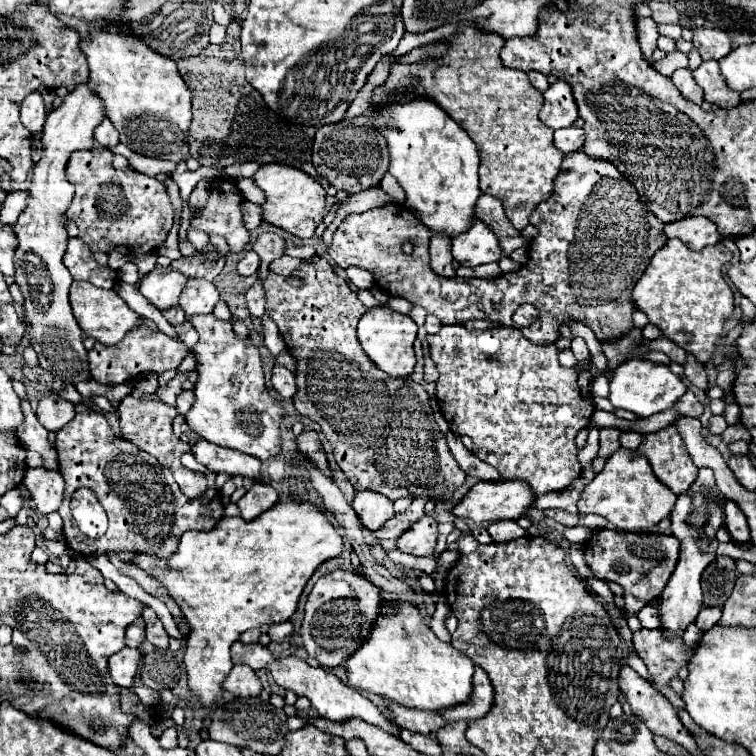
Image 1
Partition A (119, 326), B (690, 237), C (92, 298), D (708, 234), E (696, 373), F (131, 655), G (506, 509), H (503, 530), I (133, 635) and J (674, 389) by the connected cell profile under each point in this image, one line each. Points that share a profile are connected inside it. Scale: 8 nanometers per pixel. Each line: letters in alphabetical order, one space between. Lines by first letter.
A C
B D
E
F
G
H
I
J

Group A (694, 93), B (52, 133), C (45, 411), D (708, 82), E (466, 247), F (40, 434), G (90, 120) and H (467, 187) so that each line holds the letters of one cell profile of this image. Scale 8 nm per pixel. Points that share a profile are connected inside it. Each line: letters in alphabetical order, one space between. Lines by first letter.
A
B G
C
D
E
F
H

